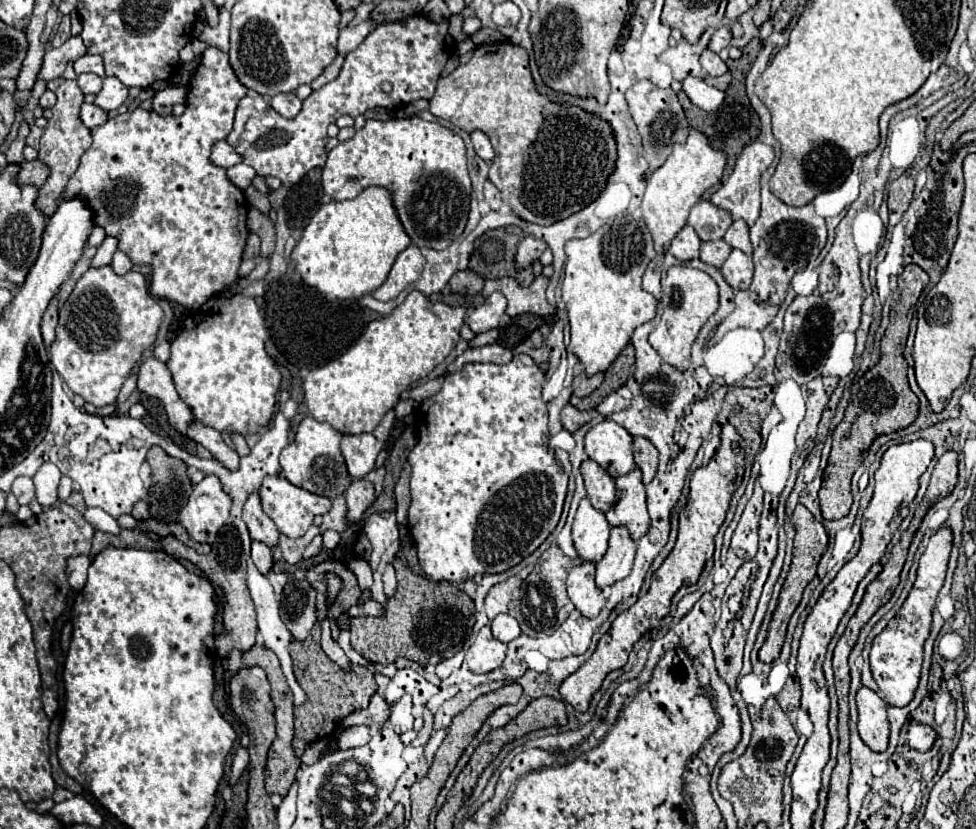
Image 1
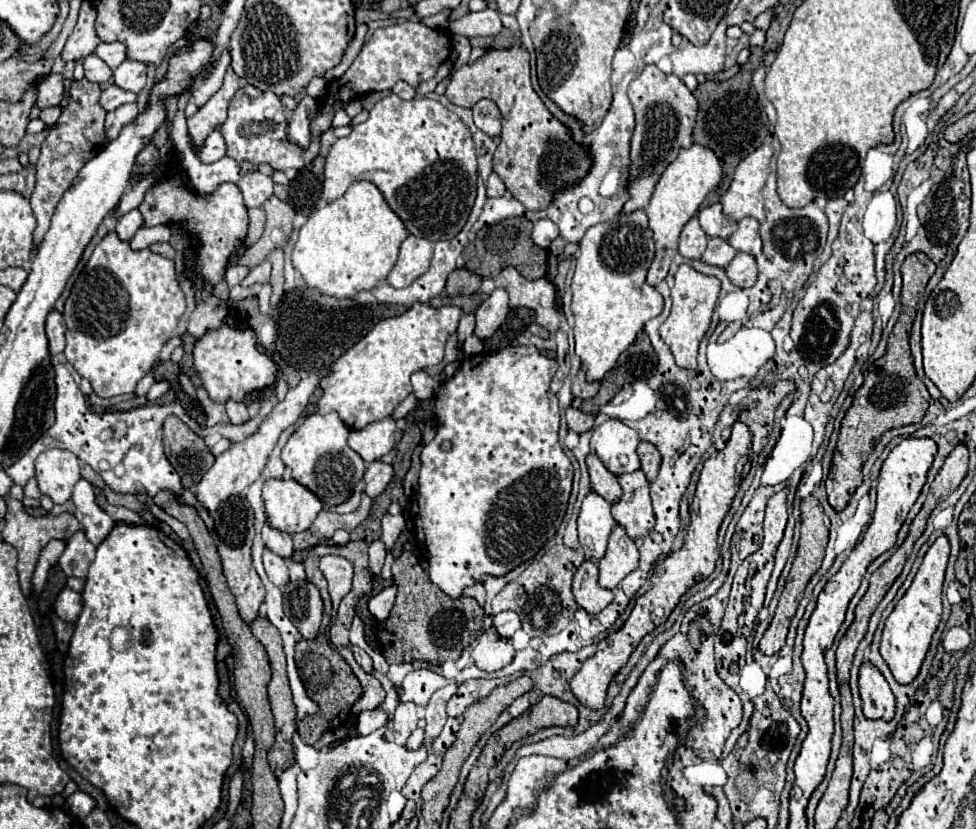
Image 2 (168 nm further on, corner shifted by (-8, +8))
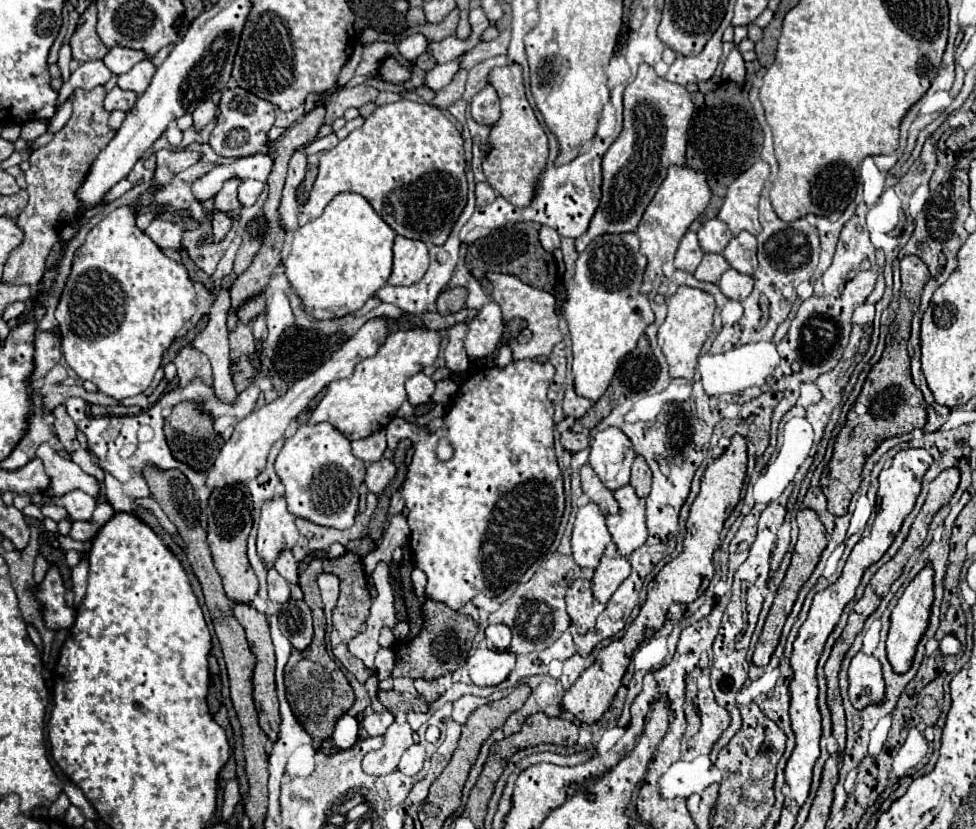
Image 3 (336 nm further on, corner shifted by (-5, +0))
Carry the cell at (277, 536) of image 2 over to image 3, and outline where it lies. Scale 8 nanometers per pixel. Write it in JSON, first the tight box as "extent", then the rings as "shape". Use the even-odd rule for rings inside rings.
{"extent":[274,551,298,583],"shape":[[[282,551],[274,563],[276,571],[290,583],[298,583],[298,571],[296,571],[296,561],[290,551]]]}

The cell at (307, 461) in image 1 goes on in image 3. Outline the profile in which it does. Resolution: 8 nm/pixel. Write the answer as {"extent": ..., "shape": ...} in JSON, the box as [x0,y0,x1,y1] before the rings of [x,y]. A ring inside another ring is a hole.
{"extent":[276,423,366,529],"shape":[[[330,423],[318,425],[302,425],[294,433],[294,437],[286,439],[278,459],[276,459],[276,473],[286,487],[286,503],[288,511],[296,517],[304,517],[316,525],[334,527],[334,529],[348,529],[354,523],[356,509],[358,509],[358,487],[364,481],[366,465],[352,455],[350,441]]]}

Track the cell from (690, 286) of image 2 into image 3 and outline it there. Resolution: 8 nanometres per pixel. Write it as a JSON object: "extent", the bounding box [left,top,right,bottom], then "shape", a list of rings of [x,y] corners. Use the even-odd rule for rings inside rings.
{"extent":[658,287,714,379],"shape":[[[678,287],[678,291],[668,299],[668,317],[658,329],[658,345],[668,359],[670,377],[692,379],[700,349],[710,335],[712,329],[712,315],[714,315],[714,297],[702,289],[694,287]]]}

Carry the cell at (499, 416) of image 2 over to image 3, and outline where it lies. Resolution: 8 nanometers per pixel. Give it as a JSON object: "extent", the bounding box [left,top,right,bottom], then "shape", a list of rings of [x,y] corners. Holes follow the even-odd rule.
{"extent":[386,359,564,611],"shape":[[[532,359],[512,361],[502,369],[492,367],[474,373],[460,385],[444,417],[444,427],[436,433],[418,429],[400,417],[394,417],[386,426],[389,449],[395,450],[402,438],[412,439],[416,449],[402,485],[416,567],[428,577],[426,593],[454,611],[472,601],[478,593],[488,597],[500,595],[506,587],[516,583],[534,561],[548,553],[556,537],[564,513],[564,487],[554,447],[554,405],[546,397],[554,373],[556,369],[550,363]],[[440,437],[446,437],[454,447],[450,461],[436,459],[434,447]]]}

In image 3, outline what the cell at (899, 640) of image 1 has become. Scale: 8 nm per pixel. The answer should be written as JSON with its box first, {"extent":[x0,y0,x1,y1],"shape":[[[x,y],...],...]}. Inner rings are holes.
{"extent":[886,565,934,675],"shape":[[[932,565],[922,567],[922,571],[912,579],[912,583],[906,587],[904,595],[898,599],[892,615],[890,615],[890,631],[886,639],[886,655],[892,665],[892,669],[898,675],[904,675],[912,667],[912,659],[916,655],[916,647],[920,639],[924,637],[928,623],[930,623],[930,611],[934,603],[934,569]]]}

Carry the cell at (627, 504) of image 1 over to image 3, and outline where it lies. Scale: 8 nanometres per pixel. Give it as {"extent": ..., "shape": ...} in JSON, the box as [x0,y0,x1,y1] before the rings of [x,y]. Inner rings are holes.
{"extent":[606,485,648,557],"shape":[[[624,485],[616,489],[614,497],[620,505],[620,511],[616,515],[608,515],[606,525],[612,535],[612,541],[618,545],[618,551],[624,557],[628,557],[648,539],[646,507],[642,505],[642,499],[636,495],[632,485]]]}

